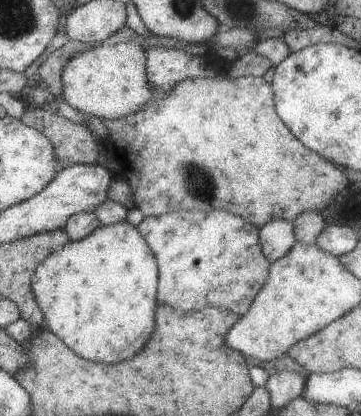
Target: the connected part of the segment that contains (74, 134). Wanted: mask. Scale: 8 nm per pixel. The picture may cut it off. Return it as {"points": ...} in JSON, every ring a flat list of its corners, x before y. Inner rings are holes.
{"points":[[52,107,25,109,19,121,39,130,53,146,57,170,71,164,95,164,101,149,83,126,59,116]]}

